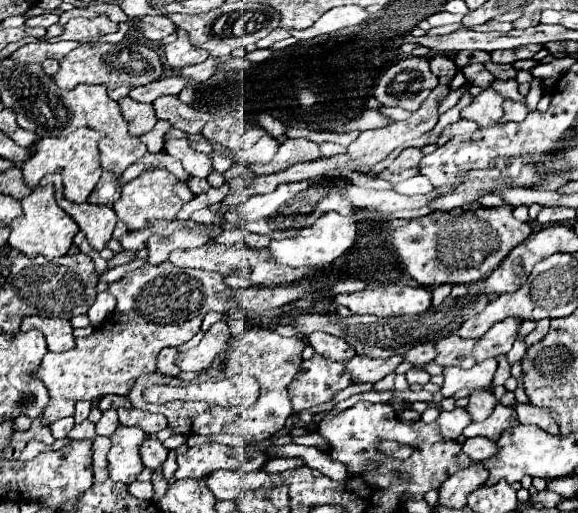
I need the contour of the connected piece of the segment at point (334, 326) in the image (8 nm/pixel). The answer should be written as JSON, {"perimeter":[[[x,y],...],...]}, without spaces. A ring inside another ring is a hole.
{"perimeter":[[[471,284],[467,296],[461,298],[453,298],[447,296],[443,300],[443,304],[439,306],[431,306],[425,314],[419,316],[397,316],[397,318],[377,318],[377,316],[349,316],[349,318],[341,318],[337,314],[297,314],[295,316],[295,328],[307,336],[315,330],[327,332],[327,334],[335,334],[339,338],[343,338],[349,346],[353,346],[357,350],[359,356],[369,356],[369,358],[389,358],[395,354],[405,354],[405,350],[417,346],[417,342],[437,342],[447,334],[455,334],[459,330],[459,326],[473,318],[475,314],[479,314],[483,310],[483,306],[487,306],[495,296],[485,294],[481,296],[481,286],[479,284]]]}

